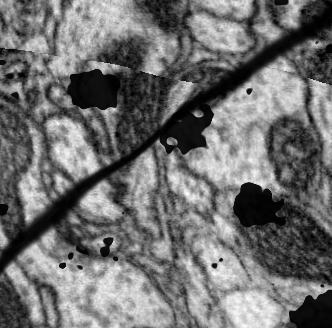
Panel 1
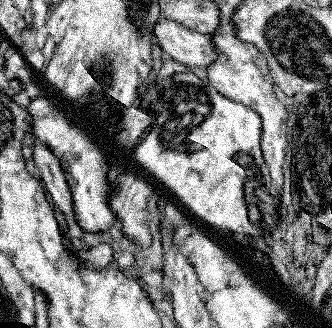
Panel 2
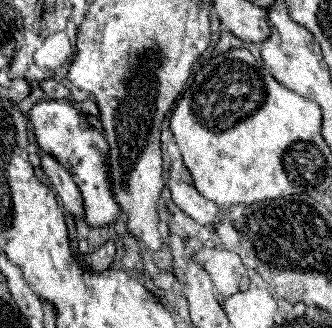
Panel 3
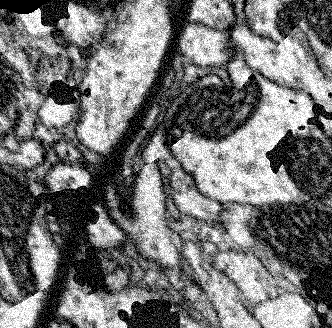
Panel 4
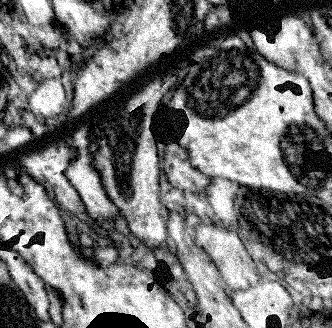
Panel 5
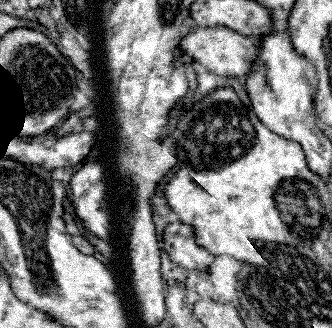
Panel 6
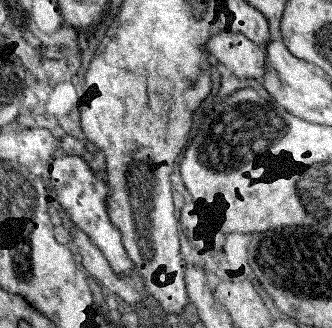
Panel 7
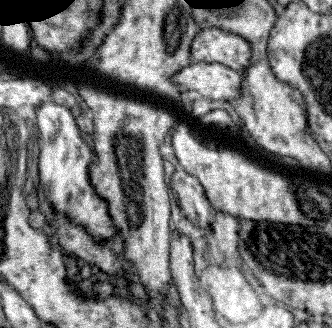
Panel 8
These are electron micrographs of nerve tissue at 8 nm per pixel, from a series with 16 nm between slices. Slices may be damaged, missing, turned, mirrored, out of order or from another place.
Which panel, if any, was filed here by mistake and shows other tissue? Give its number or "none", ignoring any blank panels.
none

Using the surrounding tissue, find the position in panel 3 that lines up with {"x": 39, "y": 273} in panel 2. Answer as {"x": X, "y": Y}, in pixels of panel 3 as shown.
{"x": 46, "y": 284}

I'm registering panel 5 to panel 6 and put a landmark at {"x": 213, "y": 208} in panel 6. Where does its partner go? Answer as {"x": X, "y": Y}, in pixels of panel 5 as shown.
{"x": 206, "y": 133}

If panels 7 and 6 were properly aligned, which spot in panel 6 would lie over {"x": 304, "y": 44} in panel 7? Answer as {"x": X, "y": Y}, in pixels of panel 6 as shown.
{"x": 312, "y": 36}

